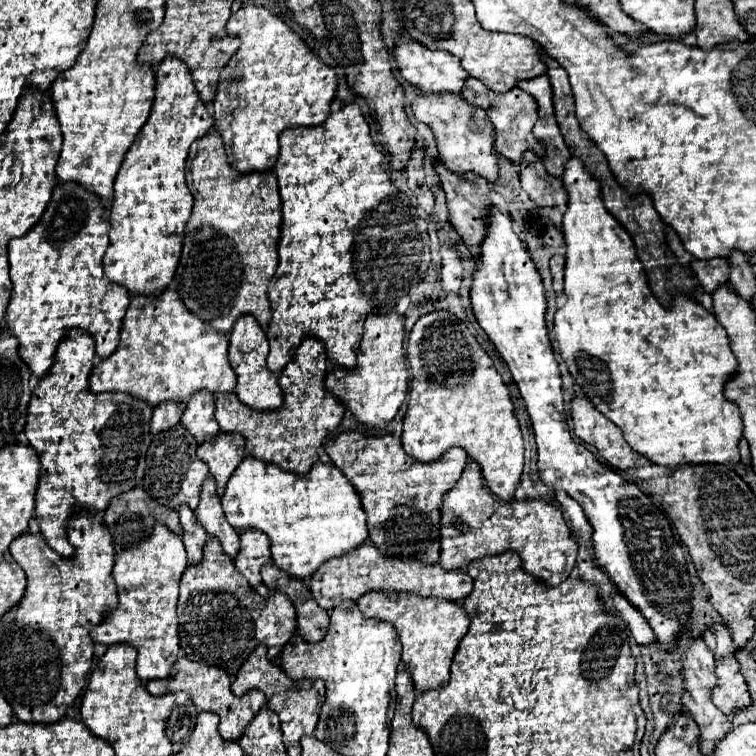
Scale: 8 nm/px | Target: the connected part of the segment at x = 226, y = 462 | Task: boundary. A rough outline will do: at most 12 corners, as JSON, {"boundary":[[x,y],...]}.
{"boundary":[[217,433],[199,445],[223,495],[245,459],[245,437]]}

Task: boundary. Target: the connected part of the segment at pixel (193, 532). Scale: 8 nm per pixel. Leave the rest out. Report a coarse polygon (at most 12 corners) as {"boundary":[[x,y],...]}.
{"boundary":[[179,507],[183,543],[191,565],[203,557],[207,531],[191,507]]}

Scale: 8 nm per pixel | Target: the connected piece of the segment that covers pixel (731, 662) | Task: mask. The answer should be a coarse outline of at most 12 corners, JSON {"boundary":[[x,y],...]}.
{"boundary":[[725,625],[717,637],[713,703],[729,715],[749,707],[747,683]]}

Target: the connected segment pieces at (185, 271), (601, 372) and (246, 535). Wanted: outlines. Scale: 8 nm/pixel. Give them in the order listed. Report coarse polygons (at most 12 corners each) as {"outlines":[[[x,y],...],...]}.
{"outlines":[[[217,131],[189,147],[195,197],[171,281],[217,331],[271,321],[281,197]],[[565,163],[575,383],[649,461],[739,463],[725,329],[651,301],[633,241]],[[263,531],[239,533],[235,567],[259,595],[267,595],[259,569],[271,561]]]}

